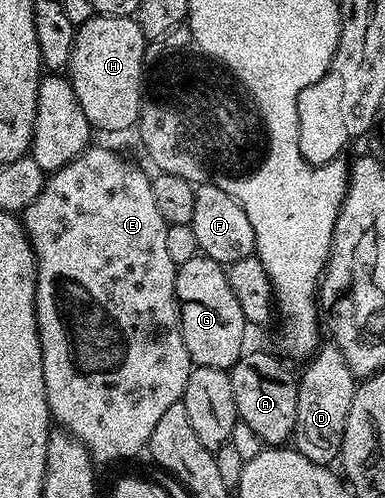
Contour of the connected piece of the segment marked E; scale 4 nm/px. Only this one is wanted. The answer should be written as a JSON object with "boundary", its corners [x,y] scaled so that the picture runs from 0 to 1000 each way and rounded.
{"boundary":[[[236,293],[156,341],[127,347],[119,371],[104,382],[99,396],[52,428],[68,474],[88,496],[88,524],[99,530],[94,647],[114,719],[114,783],[125,799],[130,833],[138,849],[195,876],[234,906],[236,924],[257,934],[275,932],[283,924],[327,924],[387,894],[405,845],[434,827],[436,815],[470,805],[478,775],[488,775],[499,737],[488,695],[478,695],[473,677],[473,633],[462,620],[452,572],[462,540],[447,526],[447,516],[436,512],[434,448],[426,430],[416,430],[413,418],[405,416],[405,398],[395,390],[390,365],[392,355],[379,353],[374,339],[356,337],[312,307],[294,305],[286,297]]]}

